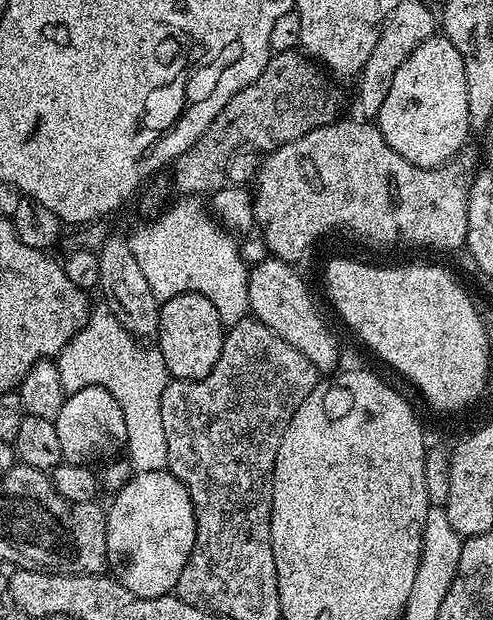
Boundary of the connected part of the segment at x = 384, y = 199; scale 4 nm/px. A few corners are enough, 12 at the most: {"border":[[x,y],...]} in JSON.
{"border":[[343,117],[260,162],[254,222],[298,264],[338,227],[467,242],[468,172]]}

